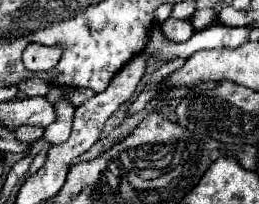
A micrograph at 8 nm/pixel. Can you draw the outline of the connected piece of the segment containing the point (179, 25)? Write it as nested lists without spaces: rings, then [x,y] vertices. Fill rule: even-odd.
[[[169,18],[161,24],[161,32],[167,40],[171,42],[185,42],[191,38],[193,34],[193,28],[187,20],[175,20],[175,18]]]

